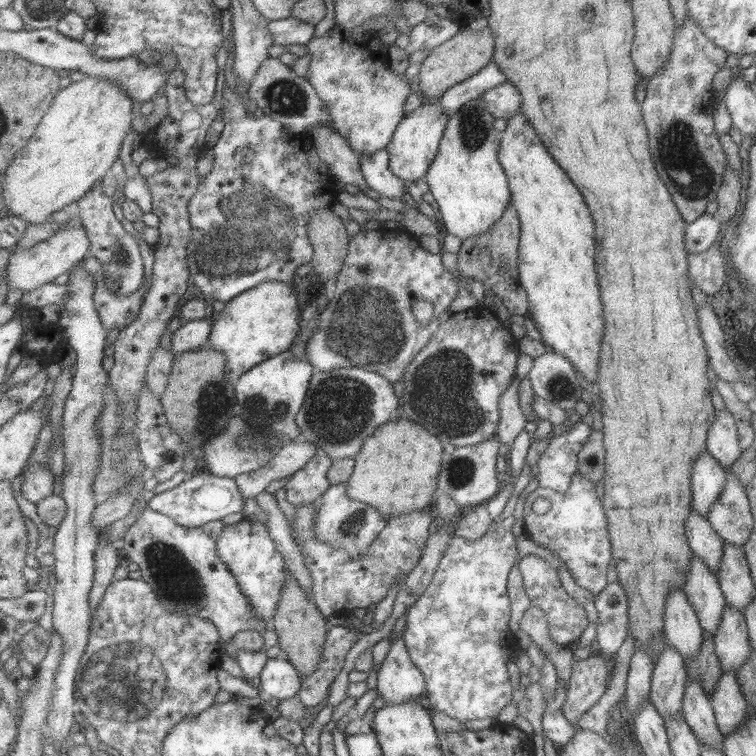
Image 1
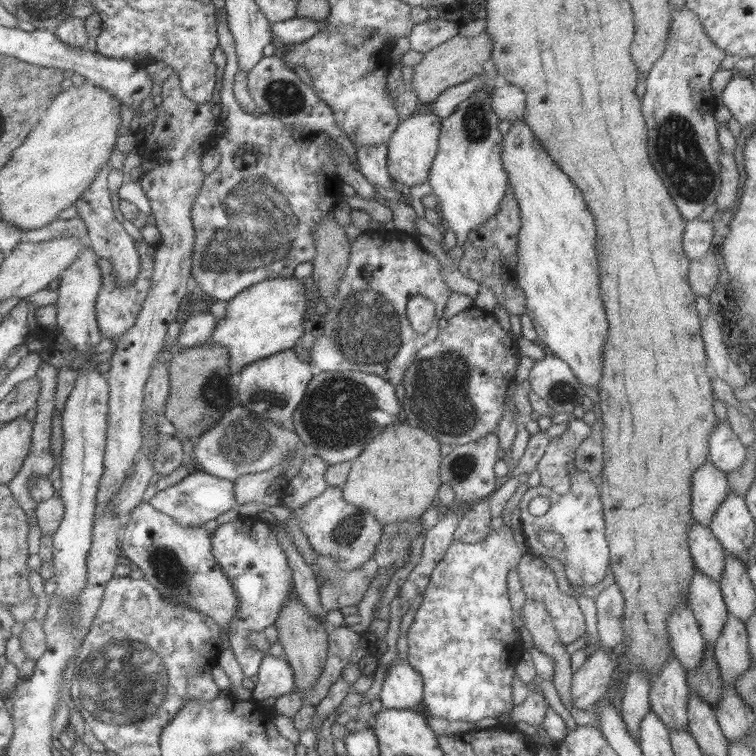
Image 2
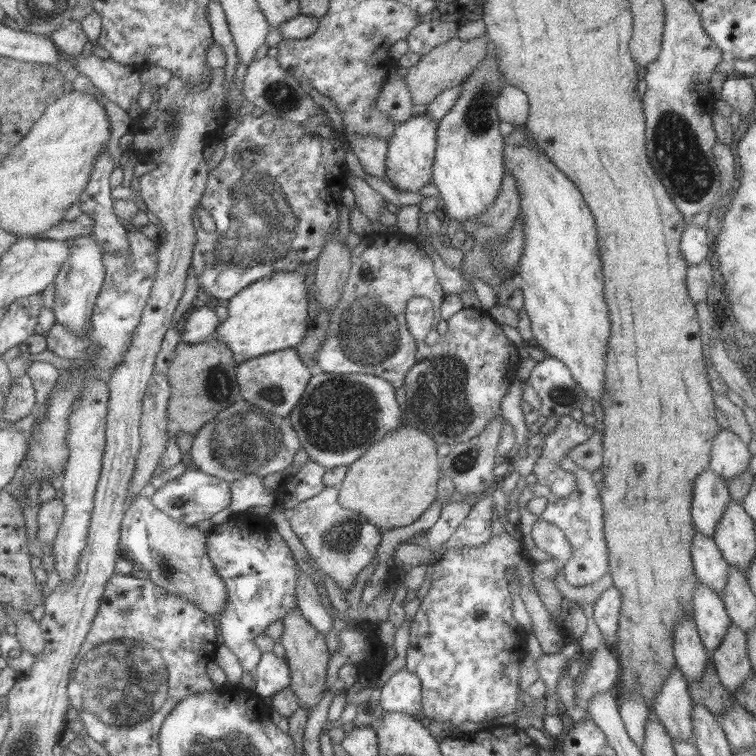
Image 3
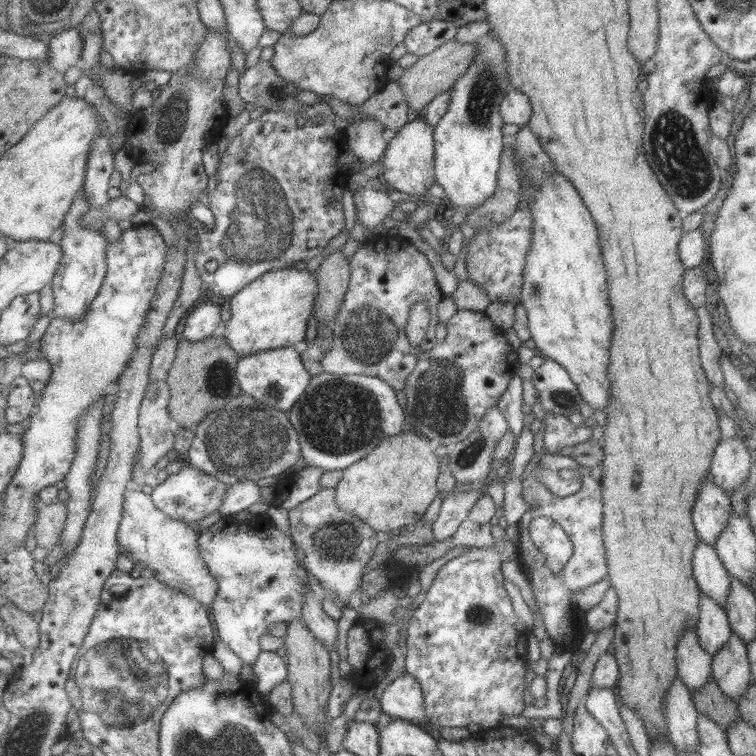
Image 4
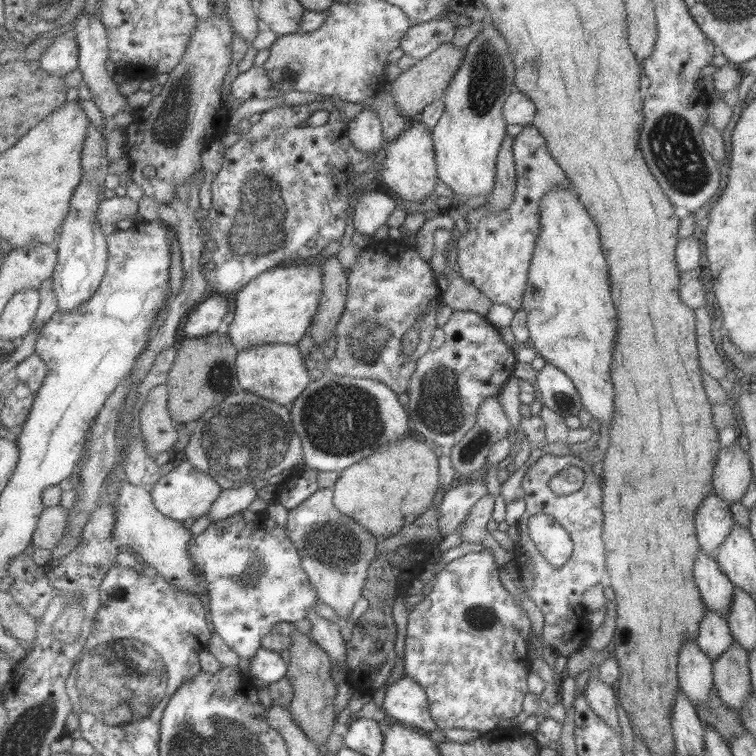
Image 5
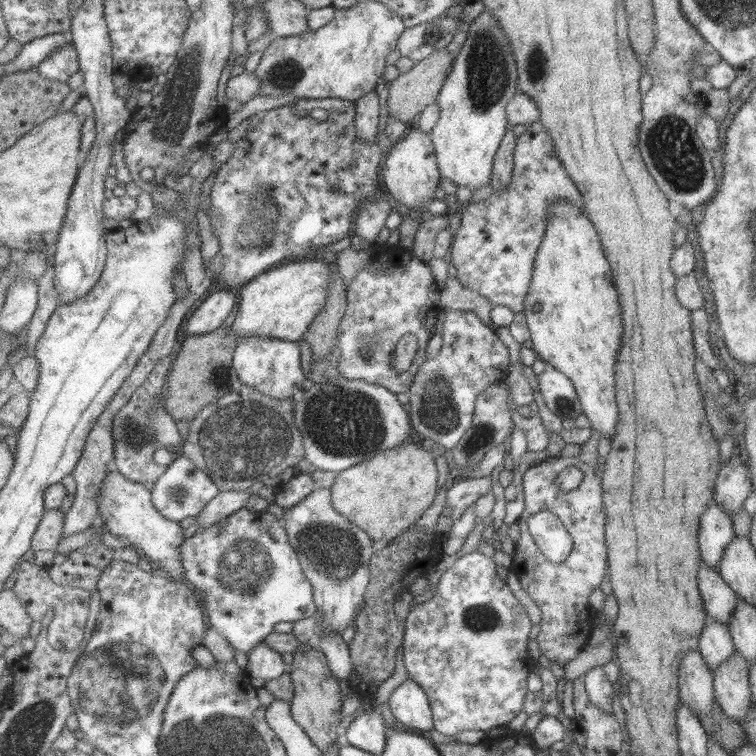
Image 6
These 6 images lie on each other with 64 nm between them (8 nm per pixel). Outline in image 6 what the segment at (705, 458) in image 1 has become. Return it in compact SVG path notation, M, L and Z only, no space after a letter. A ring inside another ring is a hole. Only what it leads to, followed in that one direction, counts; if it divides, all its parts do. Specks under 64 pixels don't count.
M712 501L699 517L697 540L700 560L709 568L718 568L725 547L733 536L729 516Z

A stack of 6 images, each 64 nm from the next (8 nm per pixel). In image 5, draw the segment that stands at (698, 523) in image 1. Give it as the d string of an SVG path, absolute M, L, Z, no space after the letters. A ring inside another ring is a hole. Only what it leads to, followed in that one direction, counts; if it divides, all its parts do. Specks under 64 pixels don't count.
M699 550L693 565L693 576L706 610L726 618L732 603L733 585L719 570L716 559Z

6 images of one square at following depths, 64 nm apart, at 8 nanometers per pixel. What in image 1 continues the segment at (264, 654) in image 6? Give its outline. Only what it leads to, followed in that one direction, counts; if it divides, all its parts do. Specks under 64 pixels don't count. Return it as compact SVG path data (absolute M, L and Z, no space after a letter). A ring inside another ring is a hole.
M283 654L270 658L261 677L261 700L293 698L302 689L303 678L297 667Z

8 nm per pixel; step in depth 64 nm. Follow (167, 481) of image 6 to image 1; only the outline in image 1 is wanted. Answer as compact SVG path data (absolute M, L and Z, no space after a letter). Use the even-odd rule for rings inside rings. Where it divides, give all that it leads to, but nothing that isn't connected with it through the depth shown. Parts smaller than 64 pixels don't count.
M202 473L192 476L171 490L155 494L148 504L153 510L174 518L181 526L195 528L214 520L221 520L233 512L241 513L246 499L241 494L236 479Z

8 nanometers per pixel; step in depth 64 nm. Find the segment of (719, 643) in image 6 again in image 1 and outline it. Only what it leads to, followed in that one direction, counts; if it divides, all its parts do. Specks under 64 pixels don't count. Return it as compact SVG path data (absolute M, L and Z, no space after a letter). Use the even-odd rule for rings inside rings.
M698 556L690 557L690 565L682 590L695 611L699 626L705 632L714 635L726 602L716 575L709 572Z

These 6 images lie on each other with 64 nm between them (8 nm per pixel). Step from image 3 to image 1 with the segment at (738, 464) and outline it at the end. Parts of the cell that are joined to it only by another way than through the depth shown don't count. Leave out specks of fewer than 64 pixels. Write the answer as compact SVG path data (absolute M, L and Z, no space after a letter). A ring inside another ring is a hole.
M722 410L719 414L715 412L714 421L708 428L706 437L706 450L713 457L719 466L724 469L729 468L733 462L741 456L743 450L739 447L739 440L736 433L736 419L727 410Z

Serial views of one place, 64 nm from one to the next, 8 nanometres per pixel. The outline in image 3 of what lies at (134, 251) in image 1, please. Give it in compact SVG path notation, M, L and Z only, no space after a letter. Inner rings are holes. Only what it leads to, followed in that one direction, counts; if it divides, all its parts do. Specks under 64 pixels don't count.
M105 149L95 161L94 169L91 171L89 184L83 191L79 201L84 213L95 217L96 225L93 236L95 236L97 242L104 248L104 254L117 251L122 255L130 257L130 252L128 252L130 245L128 231L125 229L125 226L121 225L121 222L117 220L118 216L114 211L114 202L116 200L112 197L111 174L113 174L113 171L117 167L118 166L115 166L115 162L113 162L111 152L109 152L108 149Z

